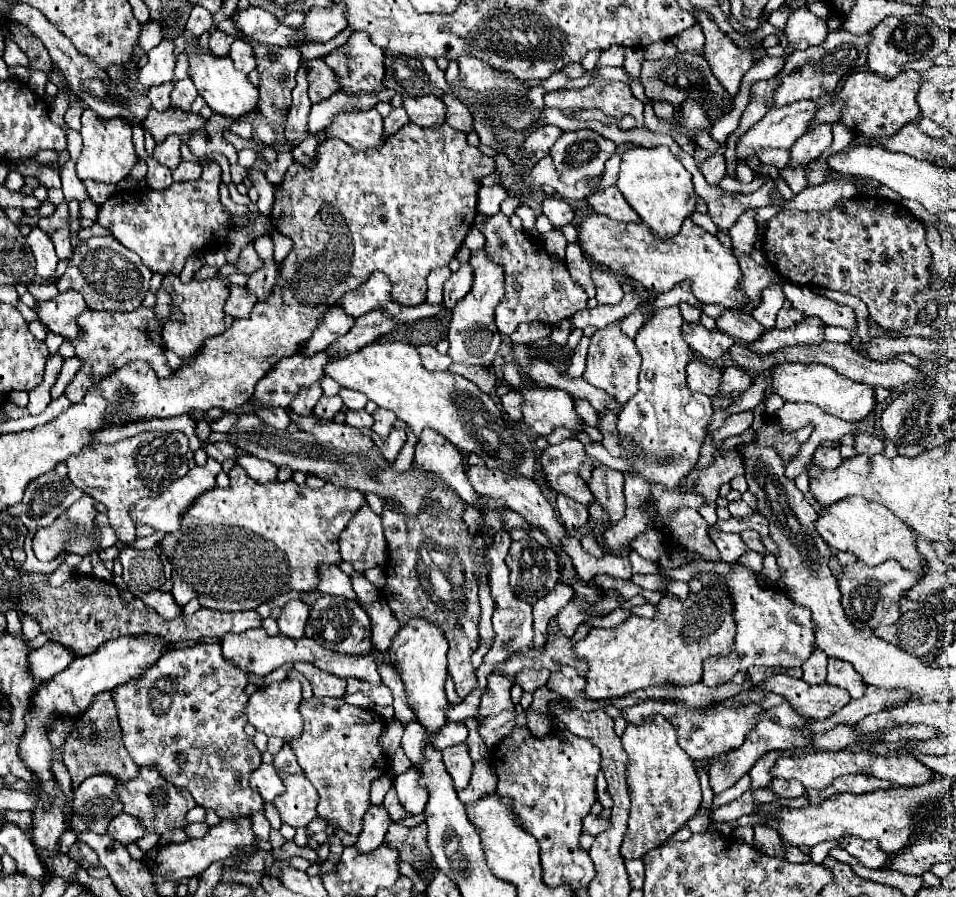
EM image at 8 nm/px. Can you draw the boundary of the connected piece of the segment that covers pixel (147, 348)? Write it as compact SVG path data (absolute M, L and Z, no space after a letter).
M137 308L133 312L107 312L107 310L85 310L77 316L79 336L73 344L75 356L81 360L79 372L73 376L69 386L65 388L65 396L71 404L81 402L85 390L97 384L99 380L111 376L115 370L125 366L131 360L145 360L159 378L167 378L173 370L167 366L165 358L165 340L161 336L163 322L155 316L154 308Z

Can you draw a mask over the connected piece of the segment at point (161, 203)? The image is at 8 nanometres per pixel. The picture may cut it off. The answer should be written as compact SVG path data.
M209 162L203 166L203 174L199 180L193 182L173 182L165 190L135 190L135 192L117 192L113 194L101 208L99 208L99 224L113 232L113 236L129 250L137 252L139 258L145 262L145 266L151 272L159 274L177 274L183 270L185 260L195 254L197 250L203 250L211 240L213 246L227 244L229 232L235 228L233 214L229 214L221 200L219 200L219 184L221 184L221 166L217 162Z

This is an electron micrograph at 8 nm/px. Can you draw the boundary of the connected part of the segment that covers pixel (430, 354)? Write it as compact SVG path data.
M419 346L417 348L419 356L421 356L421 364L429 370L429 372L443 372L451 366L451 358L443 356L435 350L435 346Z

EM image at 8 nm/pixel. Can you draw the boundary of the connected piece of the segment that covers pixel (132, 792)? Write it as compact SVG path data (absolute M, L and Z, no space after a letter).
M141 766L137 778L131 778L131 780L123 782L121 786L117 784L115 788L117 788L115 794L119 796L119 800L123 804L123 812L137 818L147 832L165 834L171 830L185 830L187 828L185 816L191 808L197 806L197 802L193 800L193 796L189 792L167 782L155 766Z

